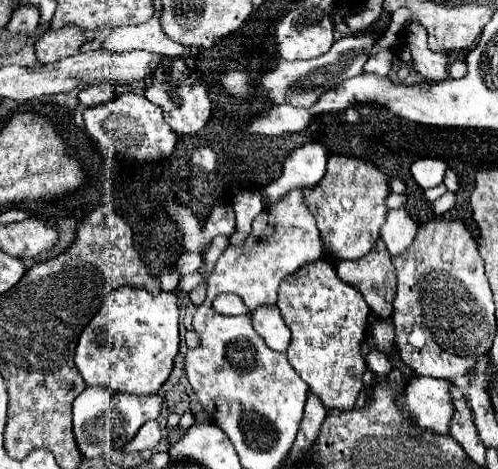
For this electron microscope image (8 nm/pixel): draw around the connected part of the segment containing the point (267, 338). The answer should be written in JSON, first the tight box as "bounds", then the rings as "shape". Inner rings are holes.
{"bounds":[252,305,290,351],"shape":[[[276,305],[260,307],[252,313],[254,331],[264,339],[264,343],[274,351],[286,351],[290,343],[290,329],[284,325],[280,317],[280,309]]]}

